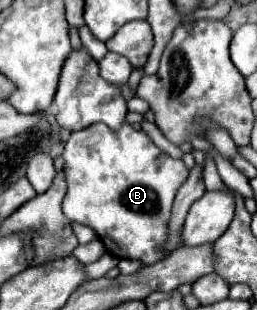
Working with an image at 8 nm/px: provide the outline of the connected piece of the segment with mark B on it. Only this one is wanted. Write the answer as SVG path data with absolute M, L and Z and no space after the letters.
M125 123L119 131L109 129L107 125L89 125L89 129L81 129L71 133L63 151L65 159L65 181L67 195L63 199L63 211L71 221L91 227L99 241L105 245L107 253L119 259L141 259L145 265L157 263L163 259L159 247L167 239L167 221L171 213L171 205L177 189L185 183L189 169L183 161L169 157L163 153L145 131L135 131L129 123Z

